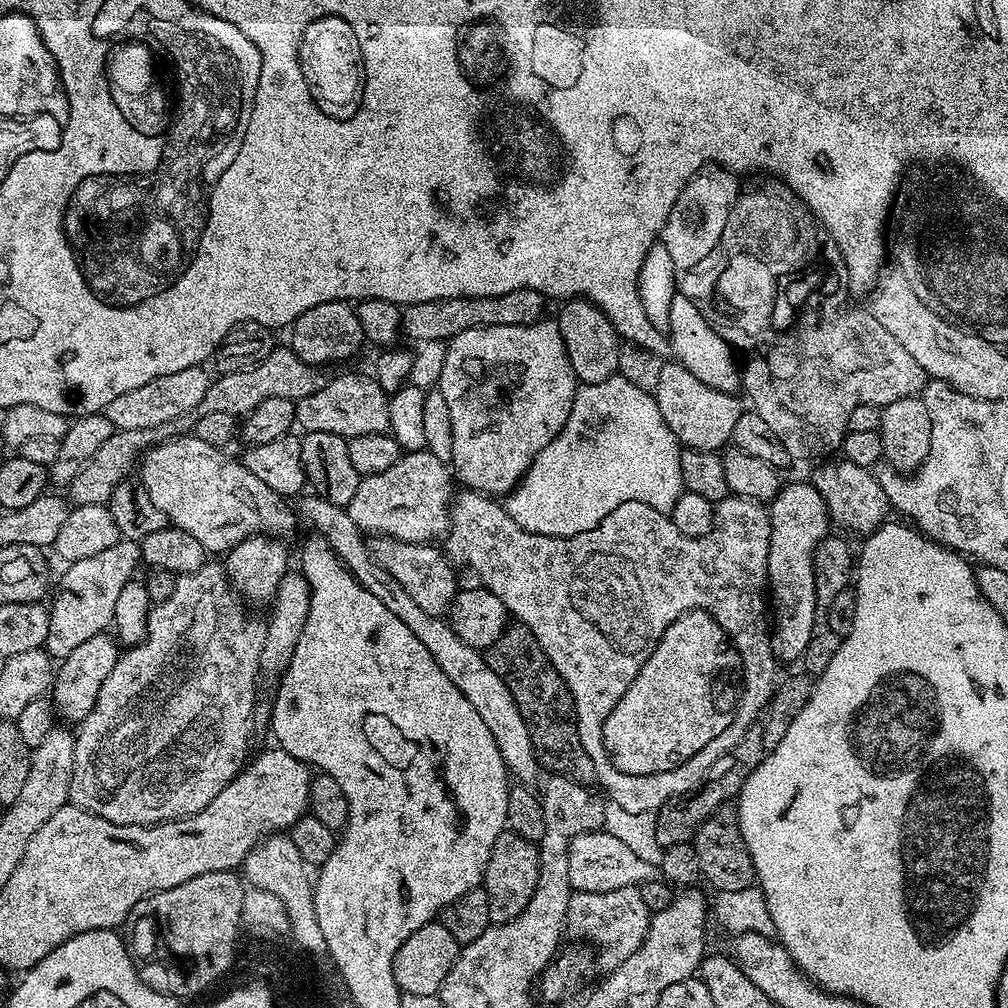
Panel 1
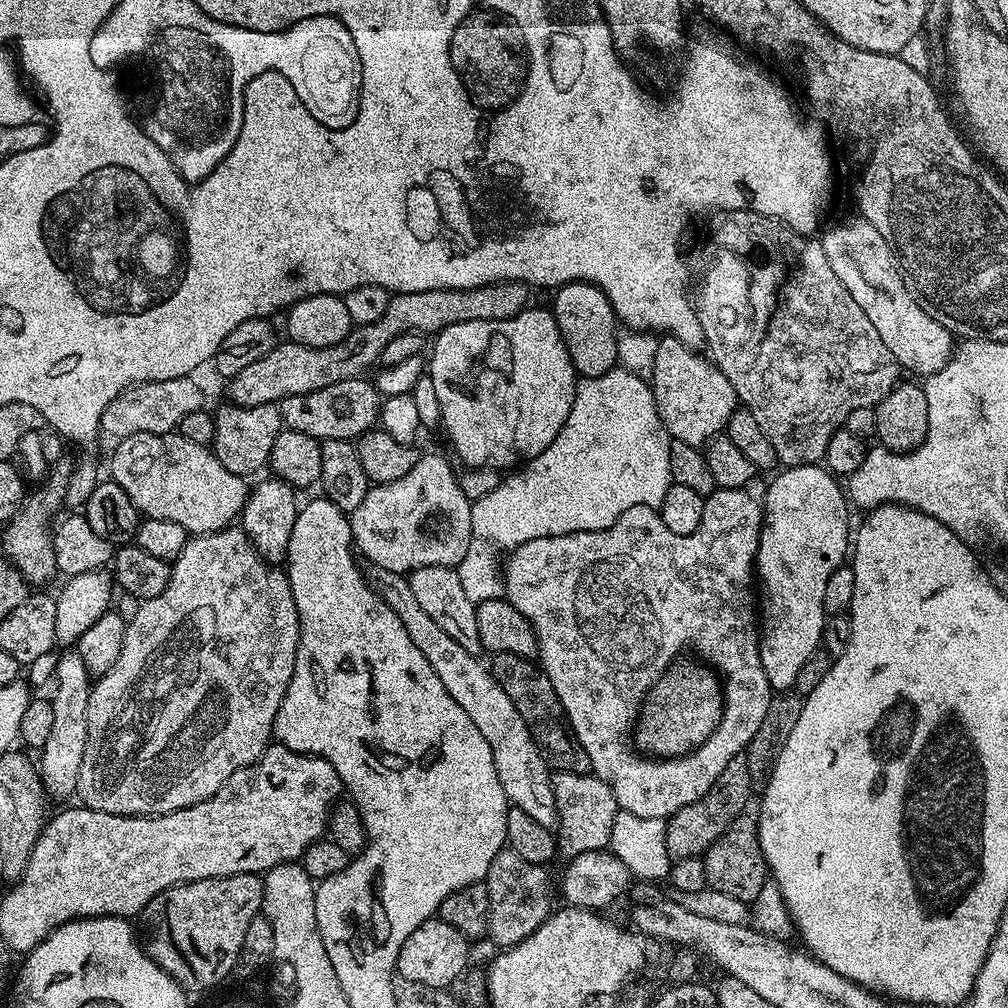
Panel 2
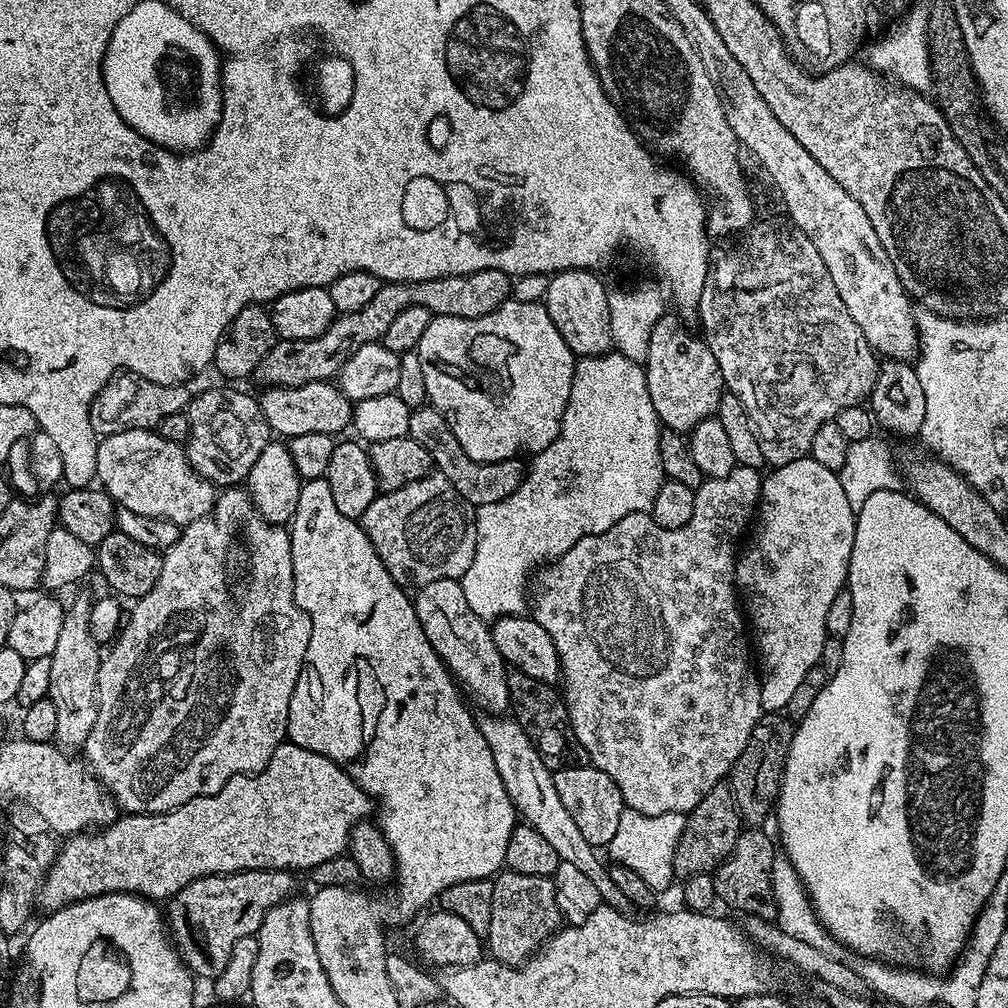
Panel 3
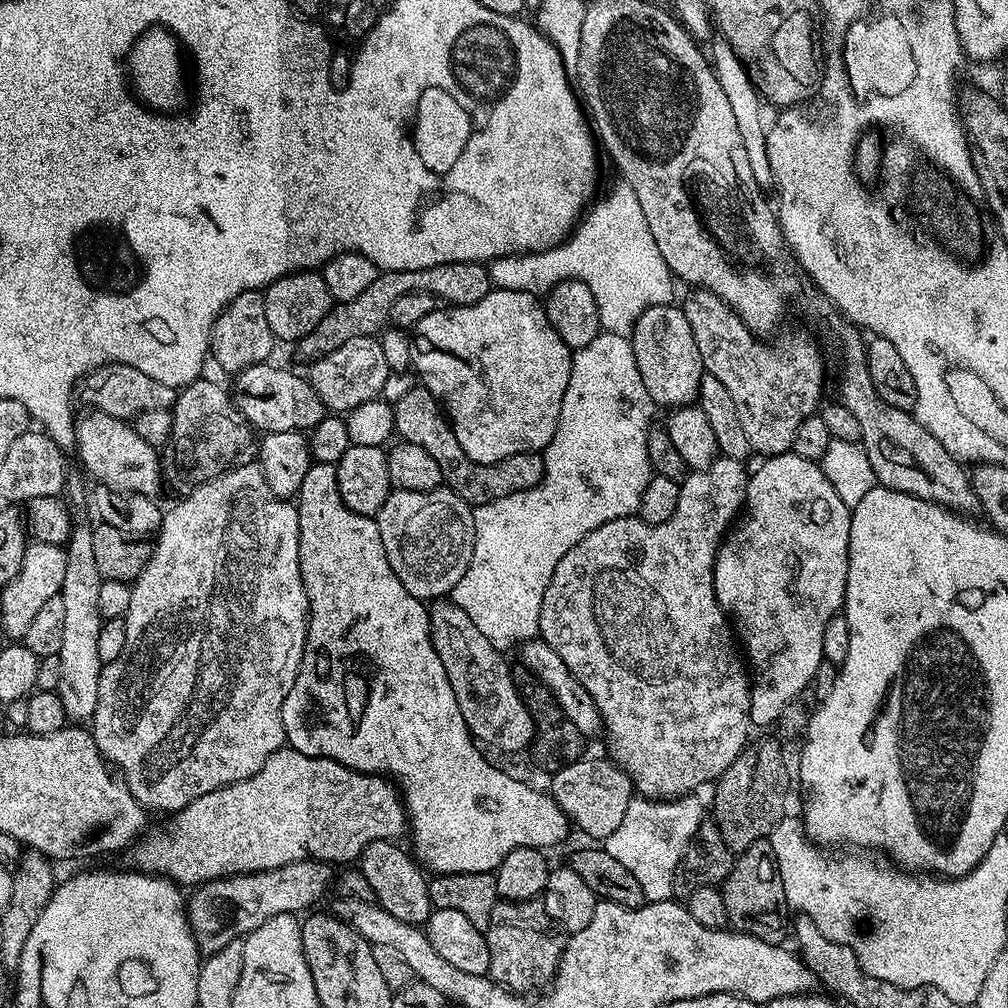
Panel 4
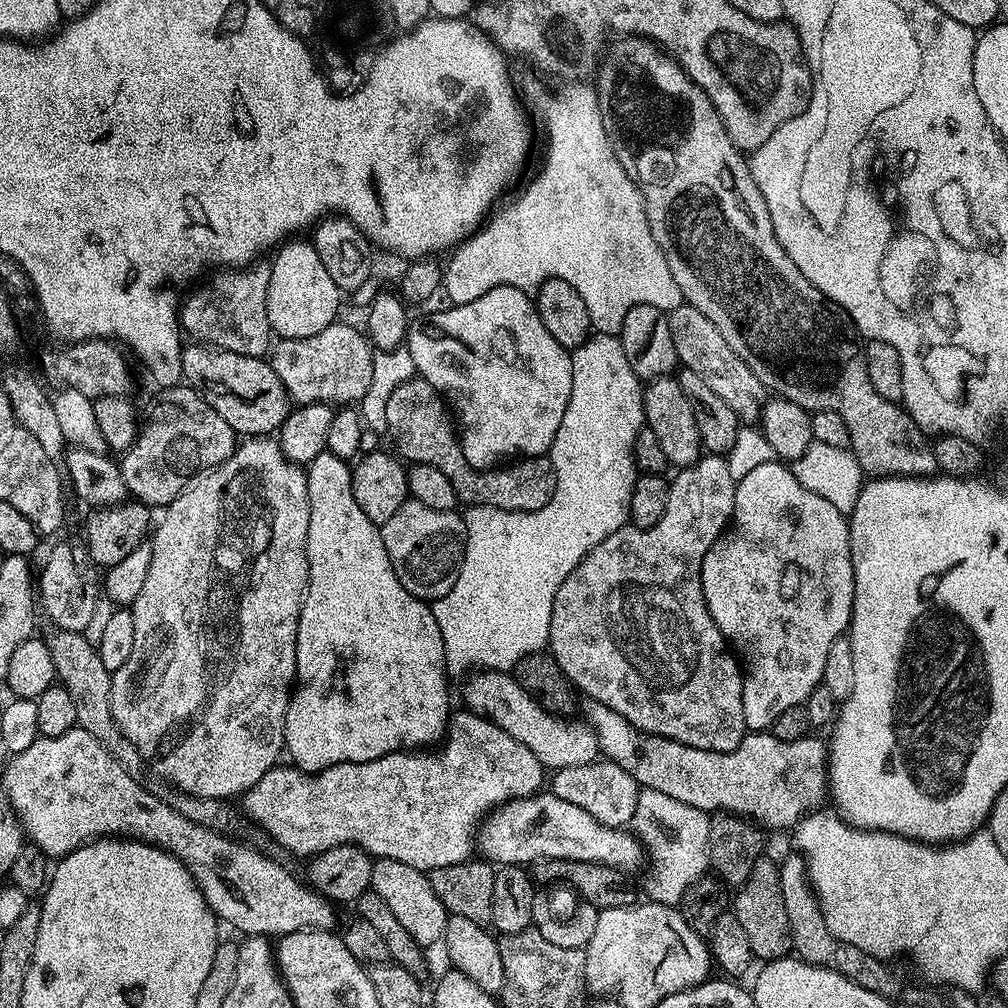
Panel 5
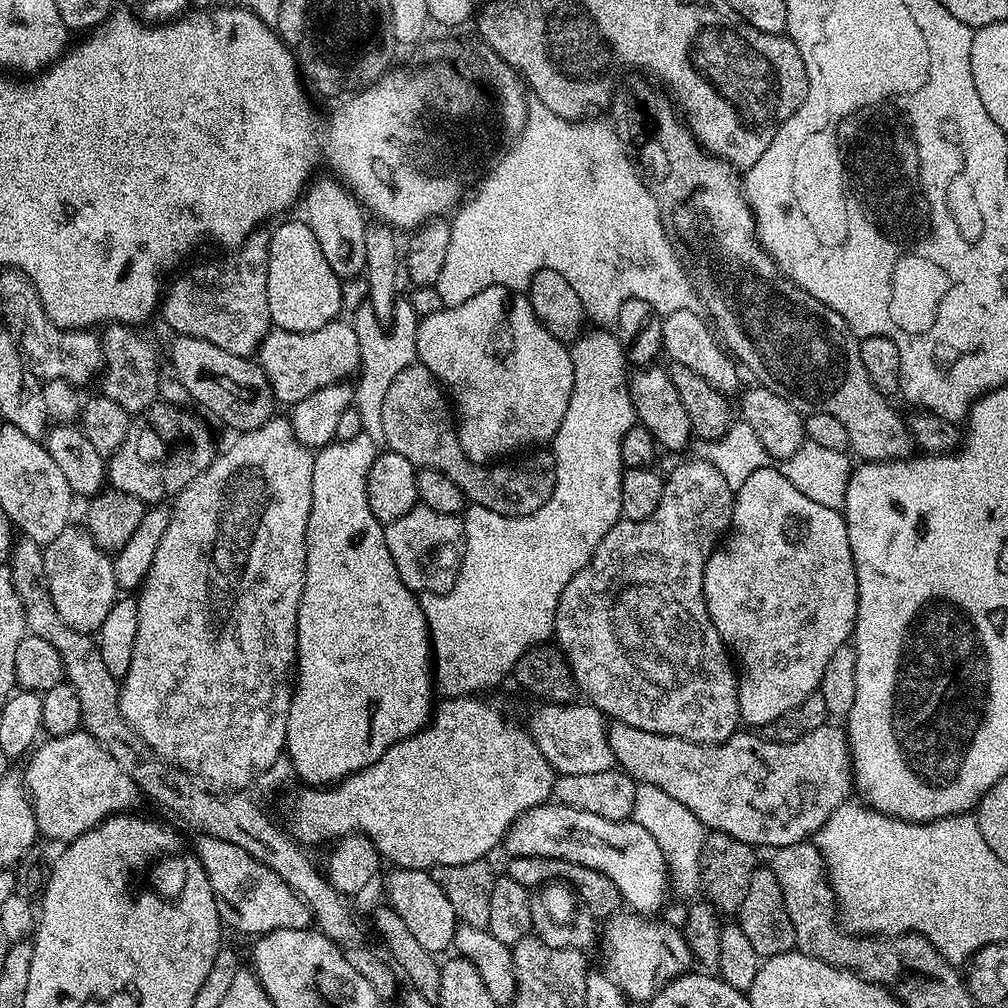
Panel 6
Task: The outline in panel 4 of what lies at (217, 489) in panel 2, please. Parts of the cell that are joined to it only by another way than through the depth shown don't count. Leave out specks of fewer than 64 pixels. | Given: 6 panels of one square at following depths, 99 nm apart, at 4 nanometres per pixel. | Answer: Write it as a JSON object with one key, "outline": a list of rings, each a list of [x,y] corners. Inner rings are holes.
{"outline":[[[99,410],[85,411],[84,417],[76,420],[76,443],[74,452],[80,455],[84,468],[93,481],[114,488],[117,492],[137,492],[155,497],[156,479],[161,478],[161,457],[125,421],[116,420]]]}

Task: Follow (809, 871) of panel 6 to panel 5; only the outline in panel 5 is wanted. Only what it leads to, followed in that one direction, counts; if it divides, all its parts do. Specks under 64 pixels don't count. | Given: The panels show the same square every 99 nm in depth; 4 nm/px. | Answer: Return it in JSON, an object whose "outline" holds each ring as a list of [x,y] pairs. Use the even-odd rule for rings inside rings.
{"outline":[[[785,862],[781,863],[780,877],[782,878],[782,894],[786,902],[786,918],[792,927],[792,947],[795,955],[806,961],[807,964],[813,964],[819,968],[829,968],[831,972],[842,974],[858,986],[871,988],[873,979],[870,977],[869,963],[865,961],[867,954],[849,944],[838,946],[825,935],[824,924],[821,924],[820,916],[817,916],[816,913],[816,905],[809,899],[808,891],[802,887],[796,867]]]}

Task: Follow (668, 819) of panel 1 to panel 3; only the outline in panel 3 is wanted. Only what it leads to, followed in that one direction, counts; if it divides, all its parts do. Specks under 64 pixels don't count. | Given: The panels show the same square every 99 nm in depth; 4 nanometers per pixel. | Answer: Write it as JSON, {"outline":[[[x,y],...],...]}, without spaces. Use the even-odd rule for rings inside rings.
{"outline":[[[724,782],[714,785],[702,798],[702,802],[698,802],[698,806],[687,813],[682,838],[678,838],[678,846],[674,850],[673,877],[687,878],[694,874],[715,873],[720,863],[734,850],[741,831],[742,817],[736,809],[731,787]]]}

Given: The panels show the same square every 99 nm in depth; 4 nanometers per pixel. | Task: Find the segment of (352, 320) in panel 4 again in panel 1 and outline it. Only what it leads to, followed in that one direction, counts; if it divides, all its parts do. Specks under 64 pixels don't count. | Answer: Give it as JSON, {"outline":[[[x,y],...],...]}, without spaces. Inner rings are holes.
{"outline":[[[519,288],[510,290],[510,294],[498,294],[486,298],[446,298],[434,302],[409,304],[402,312],[402,332],[412,342],[434,342],[453,340],[462,330],[489,328],[490,326],[530,326],[536,324],[545,315],[544,297],[538,290]],[[288,346],[273,348],[258,366],[250,366],[246,370],[226,372],[217,375],[206,390],[206,398],[196,407],[195,415],[202,414],[230,414],[237,418],[244,418],[262,405],[266,398],[286,398],[292,401],[301,400],[326,386],[330,379],[329,373],[323,367],[312,365],[300,360],[298,354]]]}

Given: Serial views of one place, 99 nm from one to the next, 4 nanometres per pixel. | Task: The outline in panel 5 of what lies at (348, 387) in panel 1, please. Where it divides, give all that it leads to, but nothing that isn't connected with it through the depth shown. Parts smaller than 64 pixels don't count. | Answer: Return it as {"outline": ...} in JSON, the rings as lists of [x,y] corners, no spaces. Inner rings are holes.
{"outline":[[[192,342],[181,353],[183,379],[199,386],[210,406],[233,427],[241,437],[264,438],[275,433],[293,411],[294,401],[267,359],[221,352],[199,342]]]}

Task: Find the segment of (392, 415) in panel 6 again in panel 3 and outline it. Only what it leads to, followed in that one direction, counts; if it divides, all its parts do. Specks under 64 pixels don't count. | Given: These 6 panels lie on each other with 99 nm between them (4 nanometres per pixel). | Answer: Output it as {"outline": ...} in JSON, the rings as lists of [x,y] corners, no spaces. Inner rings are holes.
{"outline":[[[423,406],[411,409],[409,414],[410,438],[418,442],[418,446],[423,446],[426,454],[430,454],[433,469],[439,475],[448,479],[450,486],[462,494],[462,498],[467,504],[479,506],[490,502],[502,502],[502,498],[510,498],[518,486],[522,486],[526,464],[523,459],[503,460],[502,462],[474,462],[462,446],[458,446],[458,438],[454,438],[454,430],[442,418],[442,414],[431,406]]]}

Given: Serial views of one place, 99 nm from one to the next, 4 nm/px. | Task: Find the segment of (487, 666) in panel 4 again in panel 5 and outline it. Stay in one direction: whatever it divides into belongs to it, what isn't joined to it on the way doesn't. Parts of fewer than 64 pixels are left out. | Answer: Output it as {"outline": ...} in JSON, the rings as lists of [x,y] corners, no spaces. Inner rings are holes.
{"outline":[[[480,670],[477,676],[470,677],[464,684],[463,707],[510,734],[514,742],[526,746],[526,750],[530,750],[530,754],[534,754],[534,758],[538,758],[538,762],[548,770],[586,766],[597,759],[600,752],[596,736],[587,724],[568,724],[550,715],[537,704],[533,696],[522,690],[522,686],[518,686],[515,675],[504,670]]]}

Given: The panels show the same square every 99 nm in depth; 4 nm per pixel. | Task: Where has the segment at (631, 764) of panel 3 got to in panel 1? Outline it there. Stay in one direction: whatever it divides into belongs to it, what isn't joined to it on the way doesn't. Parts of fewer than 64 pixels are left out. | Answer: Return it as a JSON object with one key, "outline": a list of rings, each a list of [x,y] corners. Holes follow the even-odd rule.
{"outline":[[[457,491],[448,509],[448,527],[442,543],[444,555],[453,565],[461,569],[464,567],[475,576],[483,587],[498,594],[509,614],[532,631],[538,646],[542,646],[546,658],[550,658],[554,670],[558,670],[570,690],[576,711],[578,738],[582,742],[582,750],[586,750],[586,754],[590,754],[590,762],[594,762],[596,784],[604,787],[603,795],[611,803],[634,814],[655,814],[666,801],[689,795],[705,783],[713,769],[743,738],[750,725],[757,723],[778,683],[778,661],[772,653],[770,620],[766,615],[768,551],[772,529],[769,509],[759,500],[729,494],[715,505],[715,510],[710,534],[690,538],[680,535],[671,518],[646,502],[626,502],[594,530],[566,537],[527,532],[510,518],[493,497],[483,492]],[[693,608],[701,608],[712,615],[736,649],[739,667],[744,667],[744,693],[740,696],[740,705],[735,705],[728,728],[722,730],[710,746],[702,746],[702,750],[698,750],[698,754],[694,754],[694,758],[690,758],[683,768],[649,776],[626,774],[612,765],[604,748],[606,718],[610,710],[618,706],[618,698],[626,694],[638,670],[646,666],[646,658],[654,654],[654,646],[662,634],[666,634],[666,626],[673,624],[679,613],[690,612]]]}

